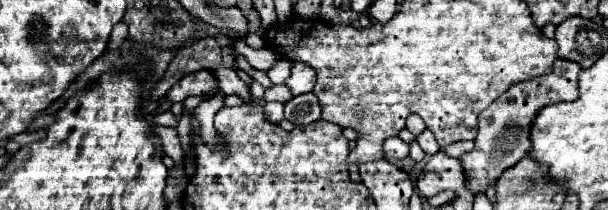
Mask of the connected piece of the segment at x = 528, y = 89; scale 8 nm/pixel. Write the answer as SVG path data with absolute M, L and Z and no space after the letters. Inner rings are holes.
M556 60L554 72L534 78L534 82L522 82L518 86L512 86L502 94L498 100L494 100L478 118L478 136L474 140L474 148L468 154L460 156L460 164L464 170L466 186L468 190L476 194L484 194L488 186L494 186L500 178L500 174L520 162L530 152L530 128L538 112L550 104L558 102L570 102L578 98L578 74L580 66L574 66L574 62Z

